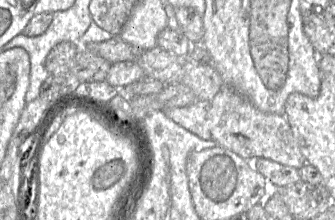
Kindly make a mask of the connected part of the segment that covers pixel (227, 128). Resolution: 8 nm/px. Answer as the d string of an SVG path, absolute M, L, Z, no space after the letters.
M223 86L210 100L197 100L189 106L164 109L164 114L204 140L212 140L245 160L266 158L300 169L306 164L284 114L264 113L232 88Z

